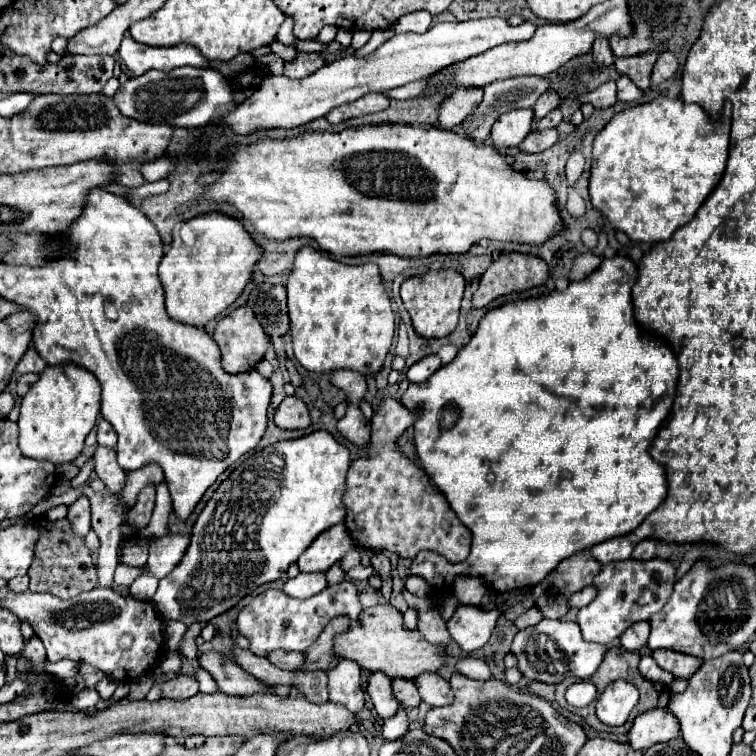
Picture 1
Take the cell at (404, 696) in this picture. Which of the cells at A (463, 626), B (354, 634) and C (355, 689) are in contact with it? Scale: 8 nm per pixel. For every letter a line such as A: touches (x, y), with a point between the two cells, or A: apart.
A: apart
B: touches (402, 678)
C: apart

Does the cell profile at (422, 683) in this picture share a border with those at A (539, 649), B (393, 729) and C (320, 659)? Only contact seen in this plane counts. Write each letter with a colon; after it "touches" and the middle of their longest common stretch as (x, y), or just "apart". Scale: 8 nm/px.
A: apart
B: apart
C: apart

